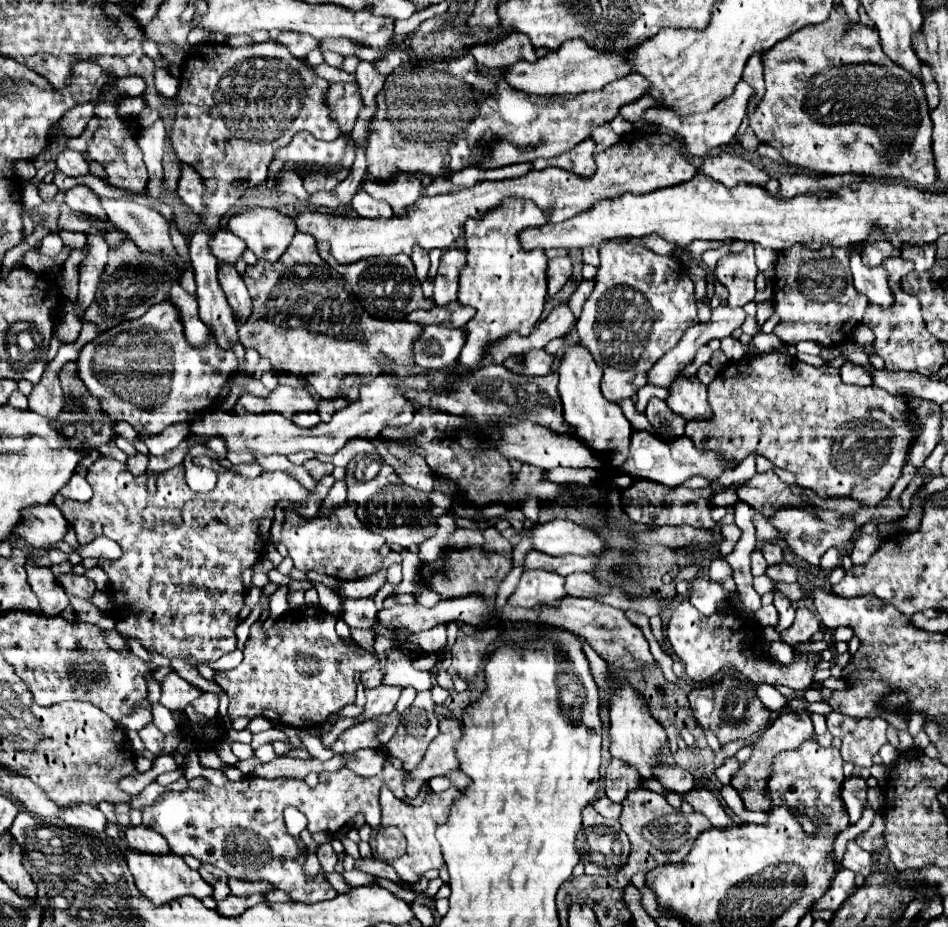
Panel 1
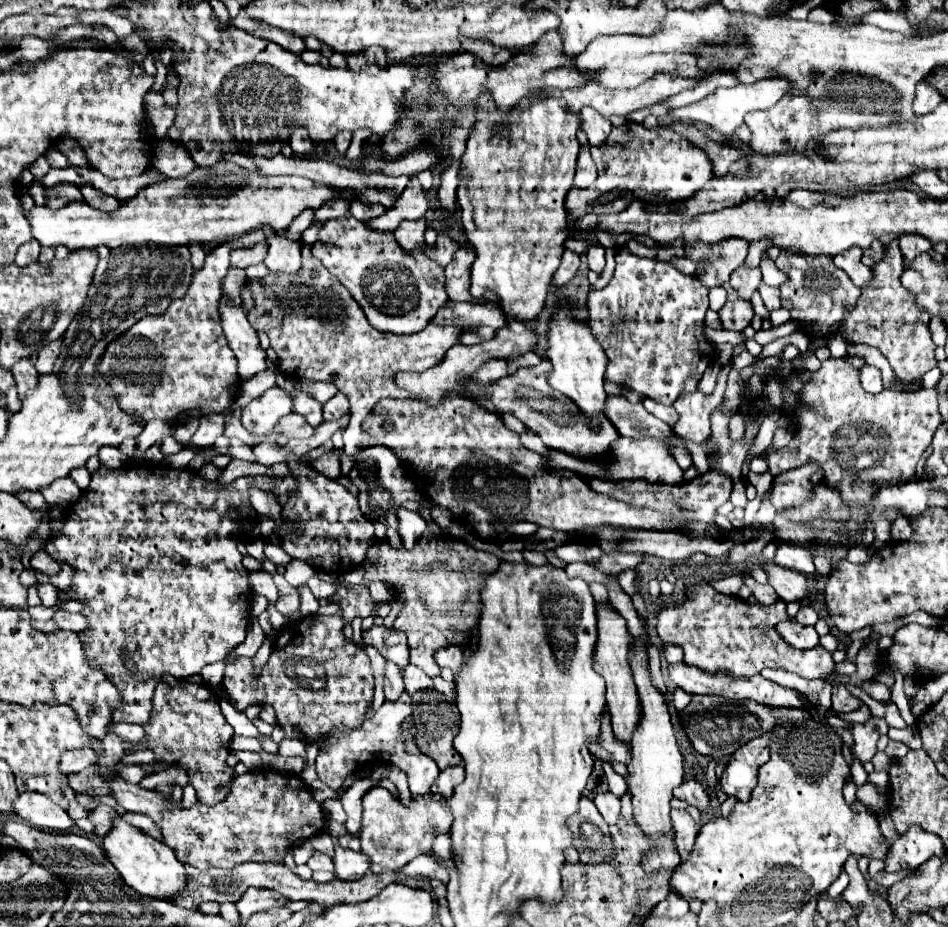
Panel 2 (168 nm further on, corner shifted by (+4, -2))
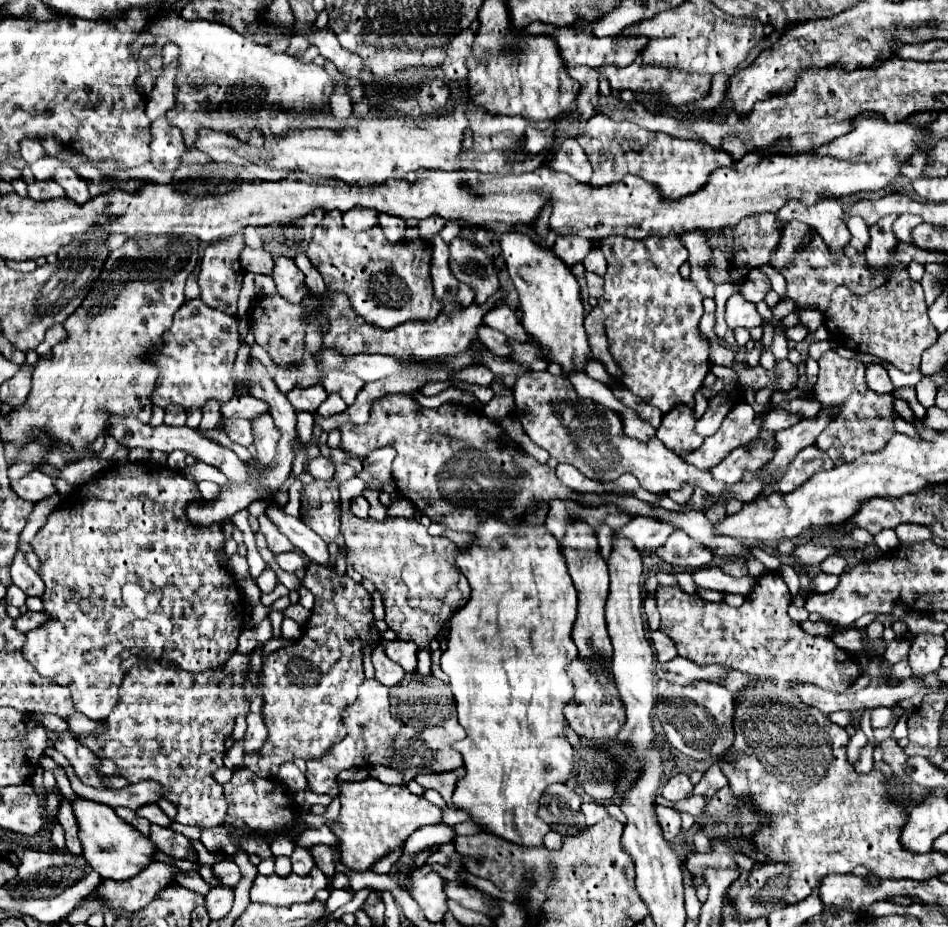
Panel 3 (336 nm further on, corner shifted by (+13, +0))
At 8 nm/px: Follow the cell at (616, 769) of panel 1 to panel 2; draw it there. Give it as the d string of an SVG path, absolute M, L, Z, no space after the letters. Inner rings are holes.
M602 718L602 732L600 732L600 744L598 740L592 742L592 754L598 756L600 760L606 760L606 762L622 762L622 764L630 764L630 746L628 744L622 744L614 738L612 734L612 728L610 728L610 720L608 718Z

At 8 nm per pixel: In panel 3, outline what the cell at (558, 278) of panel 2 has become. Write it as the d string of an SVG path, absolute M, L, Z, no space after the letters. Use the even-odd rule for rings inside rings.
M557 236L555 246L551 248L567 266L579 264L587 252L593 248L593 242L587 242L585 238L579 236Z

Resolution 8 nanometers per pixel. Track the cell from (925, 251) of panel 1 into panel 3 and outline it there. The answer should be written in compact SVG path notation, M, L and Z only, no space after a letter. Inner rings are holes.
M901 214L895 224L893 224L893 232L897 236L897 240L901 242L911 242L911 230L921 224L923 220L919 216L913 216L913 214Z

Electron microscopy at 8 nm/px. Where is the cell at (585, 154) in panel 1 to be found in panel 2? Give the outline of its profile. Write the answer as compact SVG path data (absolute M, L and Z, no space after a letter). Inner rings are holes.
M580 140L580 142L582 142L582 150L580 150L580 156L578 156L578 164L576 164L574 186L576 188L588 188L596 180L596 166L594 166L594 160L590 156L586 140Z

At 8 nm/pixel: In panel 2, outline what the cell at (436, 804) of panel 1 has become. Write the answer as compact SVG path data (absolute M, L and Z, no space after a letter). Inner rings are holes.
M374 786L362 798L364 816L362 816L362 852L370 858L372 870L378 874L386 870L396 870L398 866L408 864L420 854L432 854L432 842L438 834L446 834L452 824L452 810L448 808L448 800L442 794L426 794L410 802L410 806L402 806L392 794Z

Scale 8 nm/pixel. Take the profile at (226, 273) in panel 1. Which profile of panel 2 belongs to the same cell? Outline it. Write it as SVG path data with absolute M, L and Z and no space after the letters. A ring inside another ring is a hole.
M224 294L220 298L220 318L226 340L238 358L238 374L248 380L256 372L266 370L266 354L258 348L256 330L250 326L244 310Z

